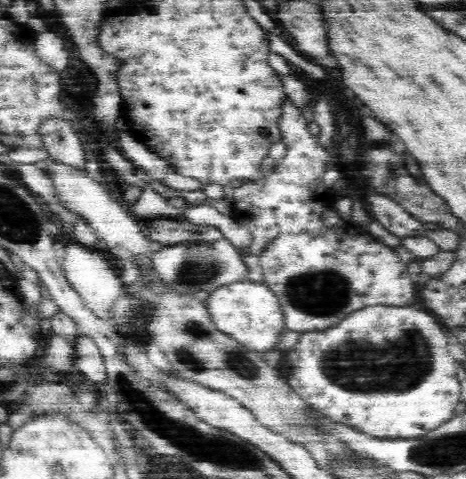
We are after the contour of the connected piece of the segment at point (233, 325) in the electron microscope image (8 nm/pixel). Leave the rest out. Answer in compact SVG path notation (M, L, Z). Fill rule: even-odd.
M247 279L231 282L219 286L204 298L207 300L206 308L213 319L213 324L225 335L233 337L259 354L280 348L281 334L285 331L285 317L282 316L277 295L263 282Z

